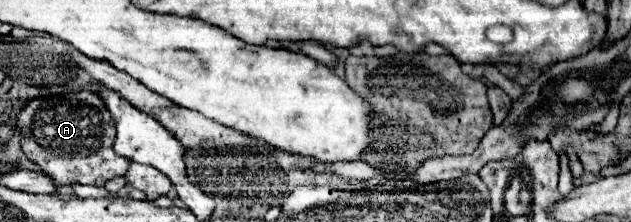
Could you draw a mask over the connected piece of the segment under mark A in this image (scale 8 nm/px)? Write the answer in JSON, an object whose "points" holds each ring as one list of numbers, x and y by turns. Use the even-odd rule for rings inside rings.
{"points":[[68,92,66,100,54,100,54,106,50,106,50,100,34,98,18,112,16,126,20,130,22,152,56,184,104,186,106,180,124,176,130,166,128,158,112,150,116,138,114,122,94,92]]}

